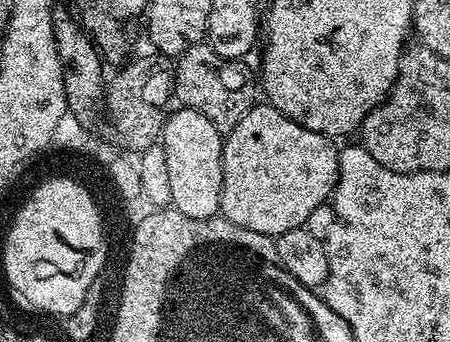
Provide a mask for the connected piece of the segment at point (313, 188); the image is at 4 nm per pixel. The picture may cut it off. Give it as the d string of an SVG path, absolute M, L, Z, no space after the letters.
M266 102L256 103L254 108L249 110L249 114L245 114L245 118L241 118L241 122L237 122L237 126L233 126L231 132L226 133L223 142L223 207L221 215L228 222L235 224L236 229L248 232L255 230L258 234L265 234L271 237L277 237L285 234L285 230L293 230L294 228L304 227L308 222L307 219L322 206L323 203L332 199L335 191L335 183L339 181L339 153L340 149L335 148L336 141L329 136L322 136L313 130L305 130L305 126L301 126L297 122L290 120L285 114L281 114L281 110L277 110L272 104Z

